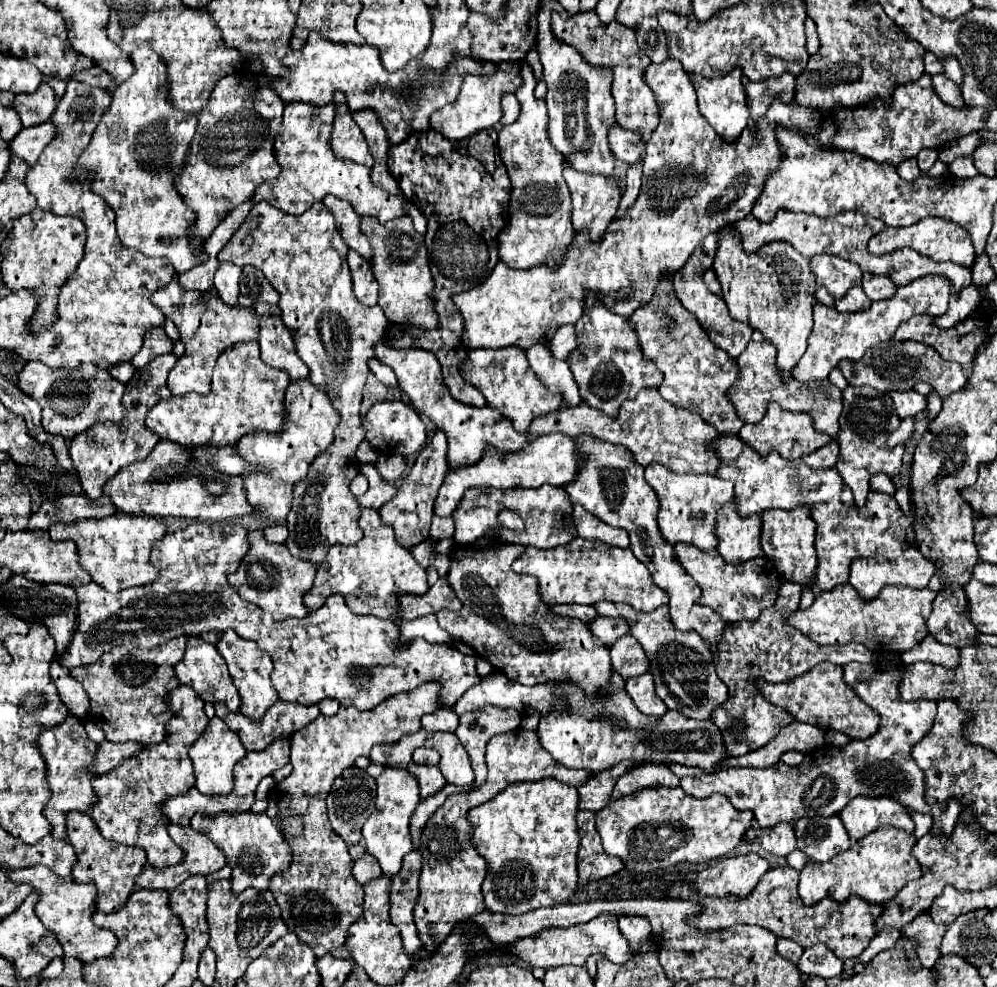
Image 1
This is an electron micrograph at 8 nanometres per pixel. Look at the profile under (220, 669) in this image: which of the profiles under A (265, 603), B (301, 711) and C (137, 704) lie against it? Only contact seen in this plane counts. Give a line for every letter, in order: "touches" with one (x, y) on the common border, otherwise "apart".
A: apart
B: touches (226, 706)
C: touches (184, 653)

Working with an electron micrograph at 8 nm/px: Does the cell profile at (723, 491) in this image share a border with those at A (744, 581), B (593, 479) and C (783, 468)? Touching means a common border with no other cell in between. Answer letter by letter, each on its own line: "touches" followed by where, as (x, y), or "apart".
A: touches (703, 550)
B: touches (658, 509)
C: touches (729, 481)

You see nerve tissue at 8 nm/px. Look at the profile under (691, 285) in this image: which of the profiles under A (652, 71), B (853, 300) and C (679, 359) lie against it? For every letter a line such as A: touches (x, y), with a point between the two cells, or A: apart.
A: touches (693, 250)
B: apart
C: touches (698, 321)

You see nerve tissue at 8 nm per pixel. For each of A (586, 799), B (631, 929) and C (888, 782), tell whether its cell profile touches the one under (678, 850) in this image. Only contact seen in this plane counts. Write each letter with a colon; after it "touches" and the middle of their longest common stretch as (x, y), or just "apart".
A: touches (603, 808)
B: apart
C: touches (725, 799)

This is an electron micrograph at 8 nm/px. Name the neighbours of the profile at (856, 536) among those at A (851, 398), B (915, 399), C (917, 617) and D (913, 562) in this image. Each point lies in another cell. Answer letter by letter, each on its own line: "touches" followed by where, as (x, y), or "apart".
A: touches (865, 501)
B: apart
C: touches (832, 589)
D: touches (875, 560)

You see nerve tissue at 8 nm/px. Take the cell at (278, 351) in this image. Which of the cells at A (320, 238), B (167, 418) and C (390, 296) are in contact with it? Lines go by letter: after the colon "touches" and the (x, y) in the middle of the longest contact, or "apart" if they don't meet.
A: touches (295, 346)
B: touches (271, 366)
C: apart

